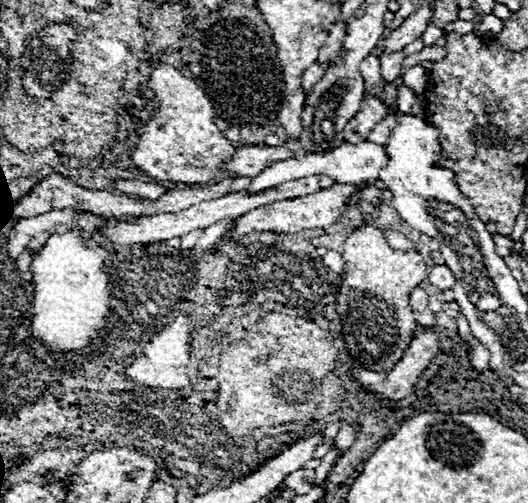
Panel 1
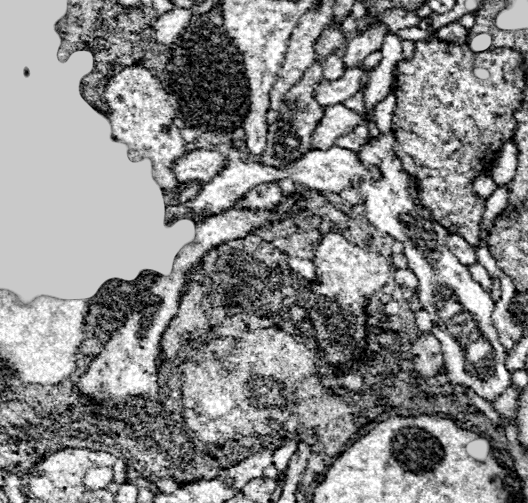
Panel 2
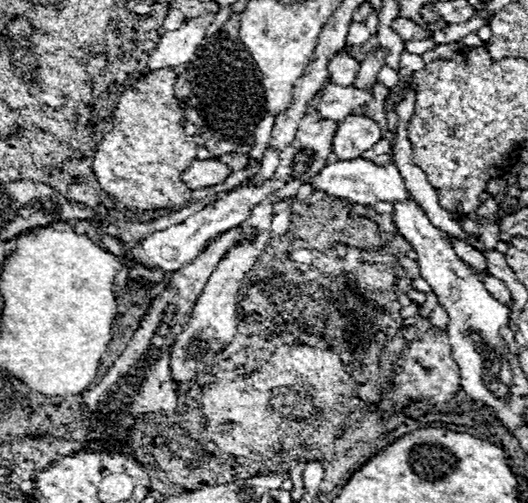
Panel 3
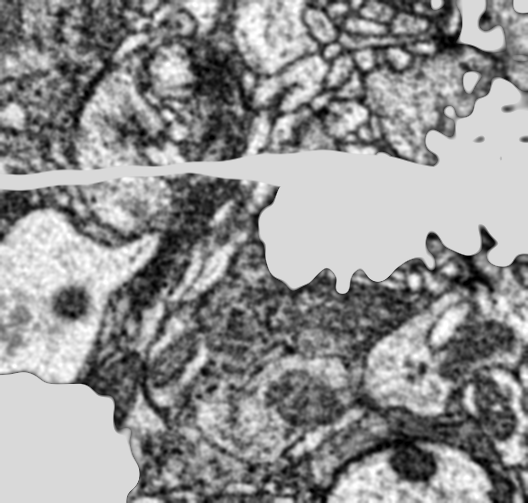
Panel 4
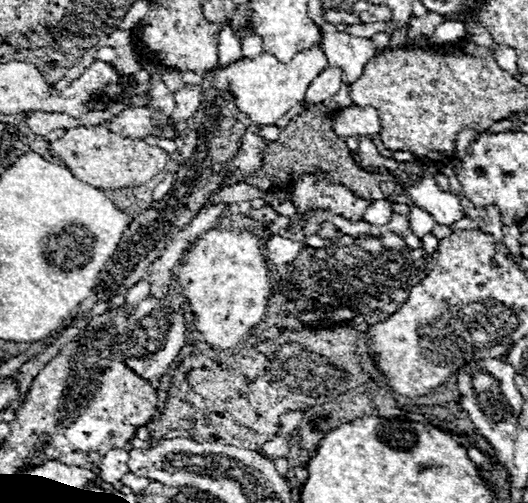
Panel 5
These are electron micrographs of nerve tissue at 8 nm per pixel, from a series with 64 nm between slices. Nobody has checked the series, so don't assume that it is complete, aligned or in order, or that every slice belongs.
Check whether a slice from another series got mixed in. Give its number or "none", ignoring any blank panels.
none

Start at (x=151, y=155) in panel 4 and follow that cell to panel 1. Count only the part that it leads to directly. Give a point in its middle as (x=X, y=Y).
(x=247, y=162)

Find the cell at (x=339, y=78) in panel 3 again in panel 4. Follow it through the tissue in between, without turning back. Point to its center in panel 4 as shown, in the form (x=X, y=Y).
(x=320, y=23)

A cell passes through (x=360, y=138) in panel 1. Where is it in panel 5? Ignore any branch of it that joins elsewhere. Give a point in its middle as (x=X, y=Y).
(x=355, y=121)

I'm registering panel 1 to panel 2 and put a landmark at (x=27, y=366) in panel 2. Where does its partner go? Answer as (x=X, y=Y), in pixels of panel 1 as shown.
(x=64, y=363)

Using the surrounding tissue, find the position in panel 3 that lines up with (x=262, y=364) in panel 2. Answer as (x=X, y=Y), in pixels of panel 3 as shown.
(x=278, y=374)

